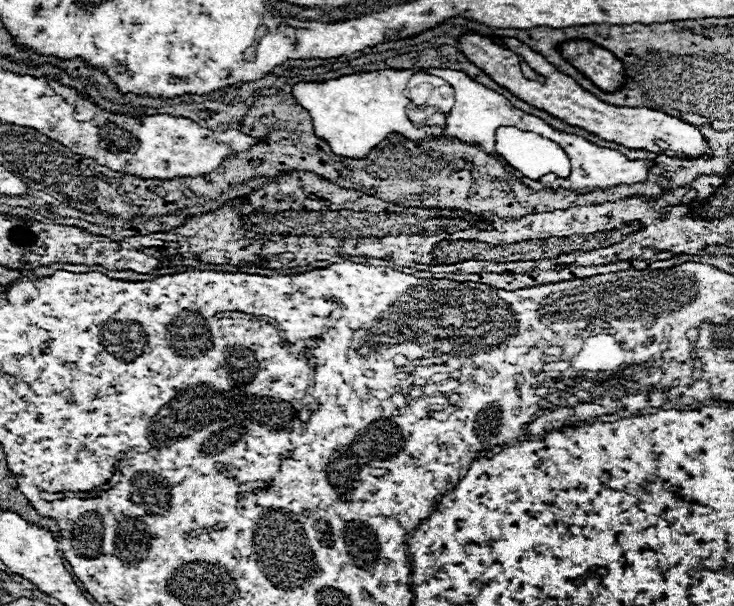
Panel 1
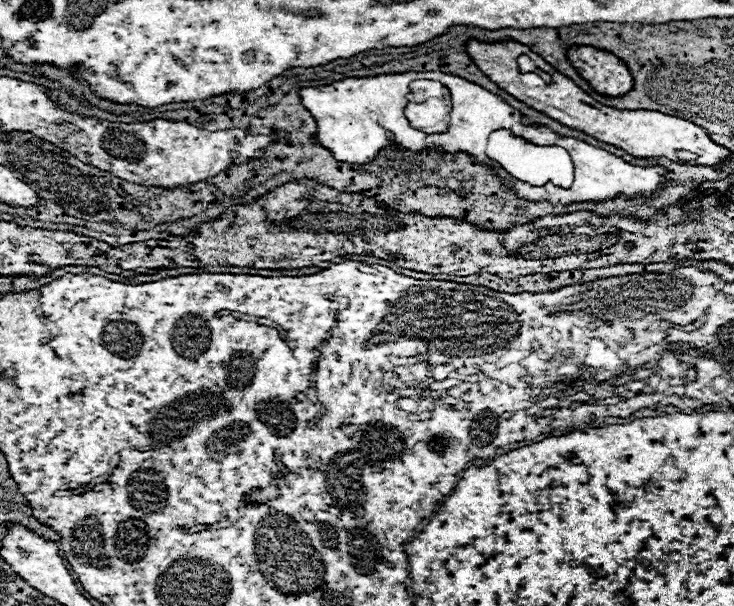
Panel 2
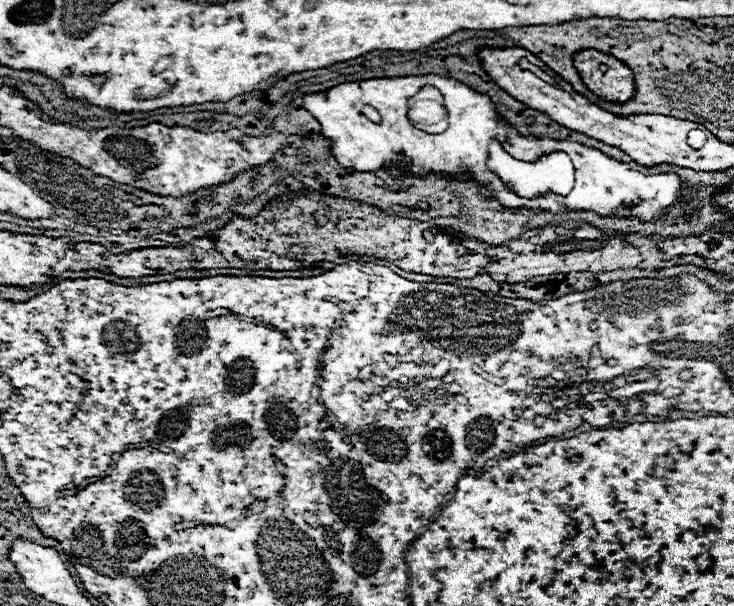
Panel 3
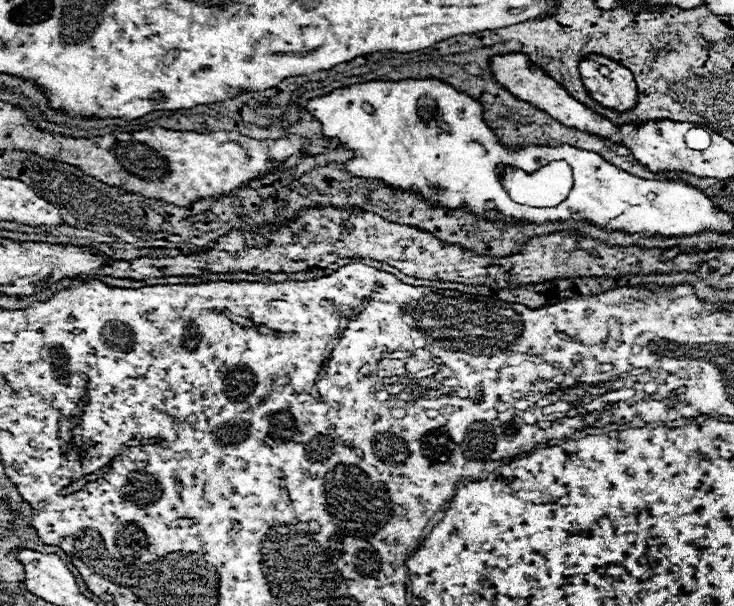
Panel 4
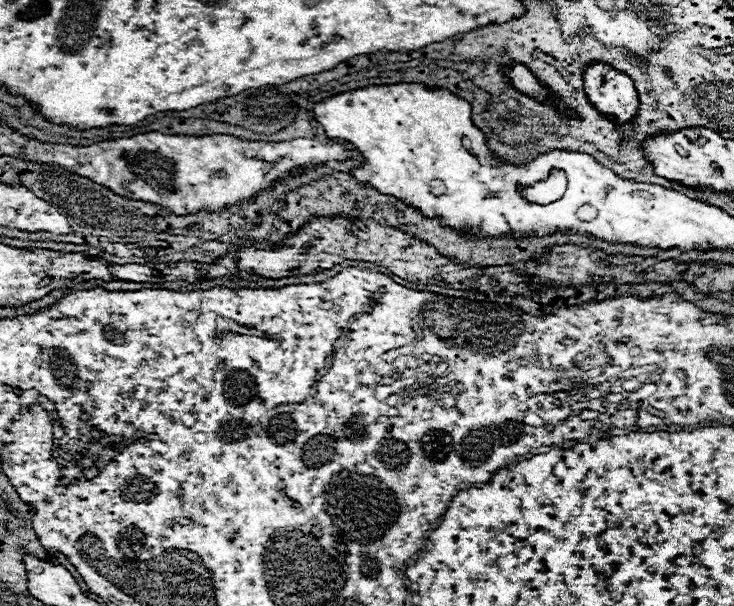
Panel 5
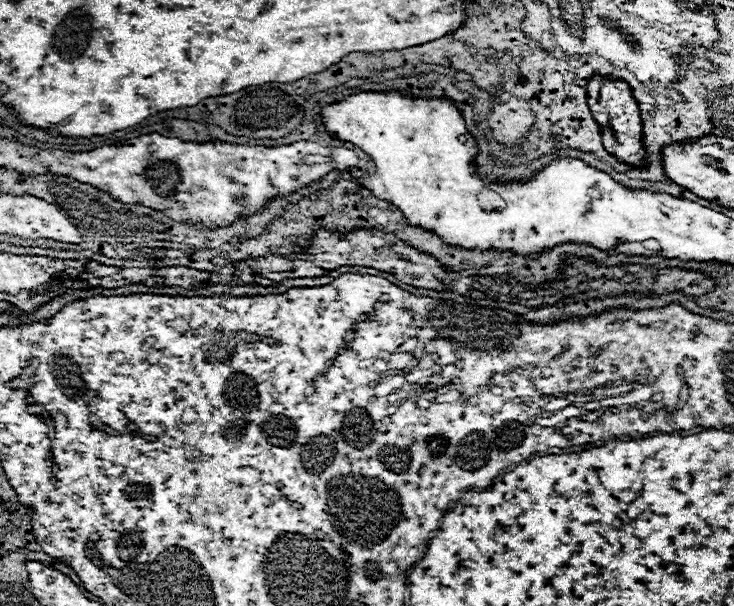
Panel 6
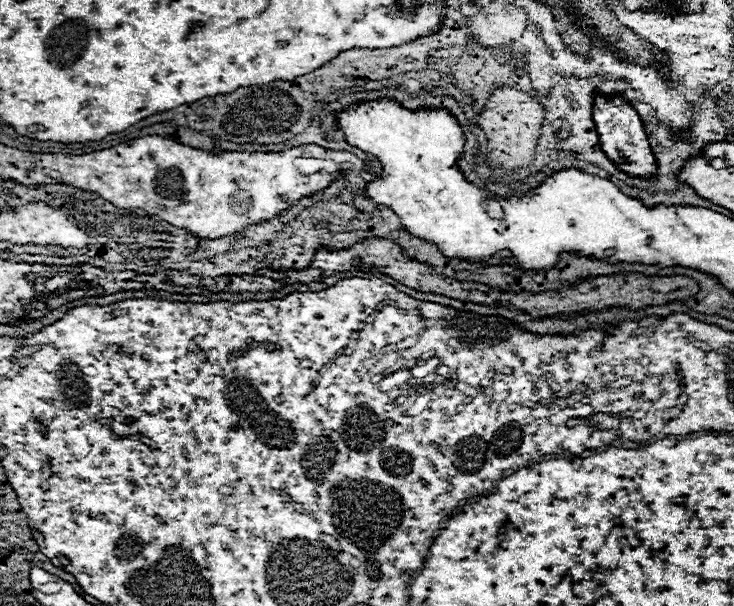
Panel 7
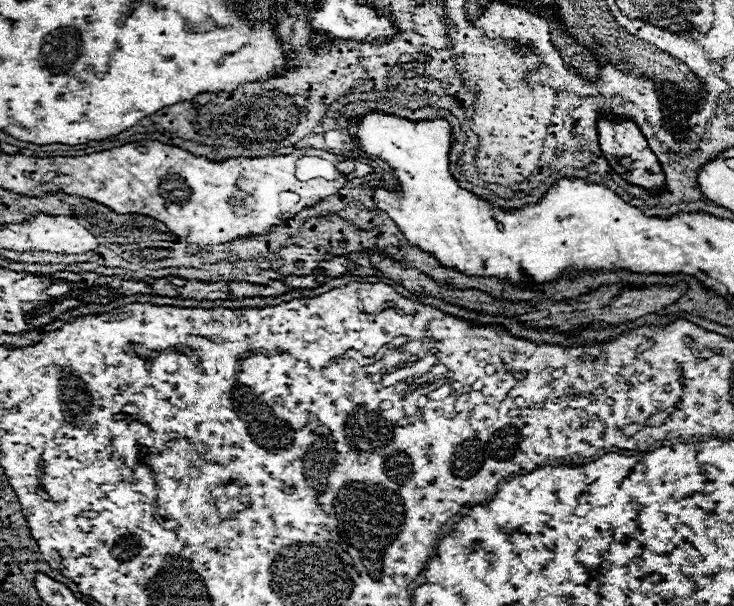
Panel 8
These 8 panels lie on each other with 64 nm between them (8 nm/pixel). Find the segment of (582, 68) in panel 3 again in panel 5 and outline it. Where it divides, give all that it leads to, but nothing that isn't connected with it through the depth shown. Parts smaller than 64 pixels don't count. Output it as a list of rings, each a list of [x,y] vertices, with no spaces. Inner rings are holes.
[[[594,62],[584,72],[584,92],[600,112],[614,116],[618,124],[638,112],[638,94],[630,76],[604,62]]]

